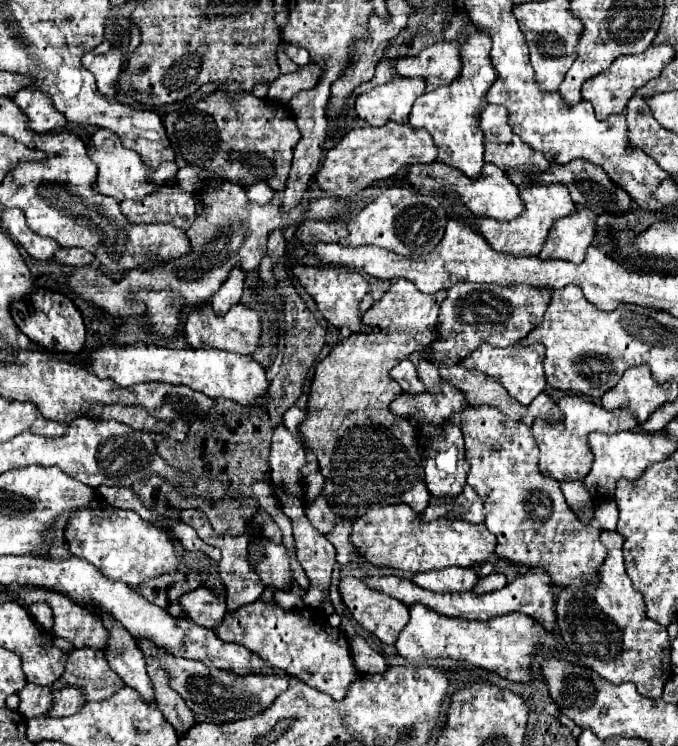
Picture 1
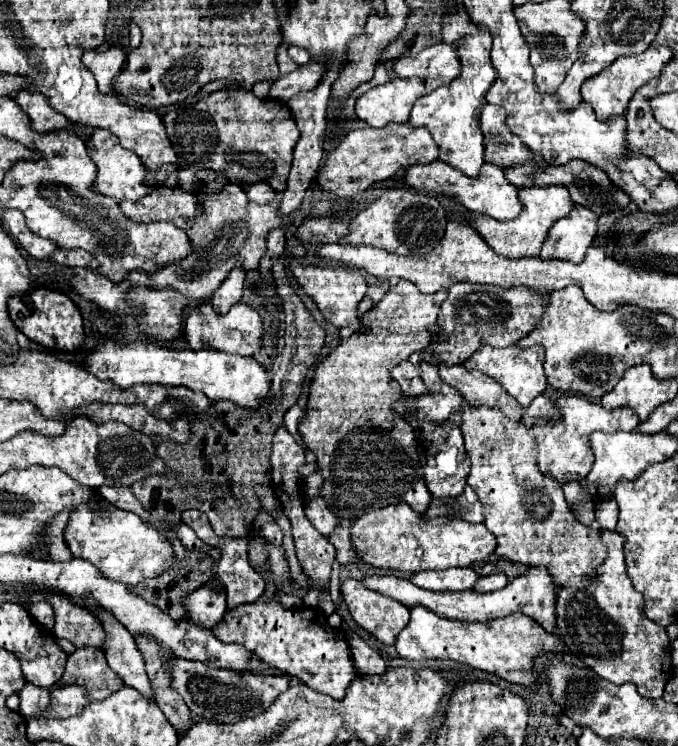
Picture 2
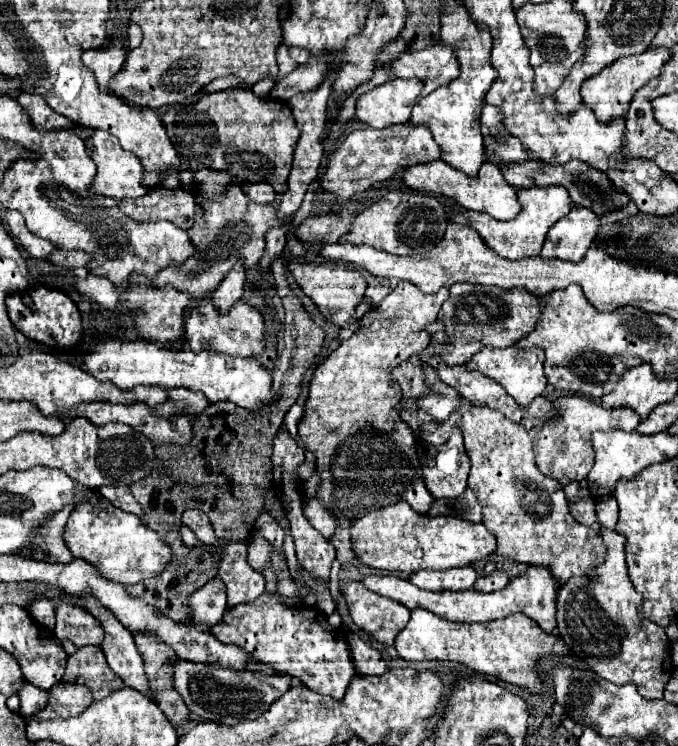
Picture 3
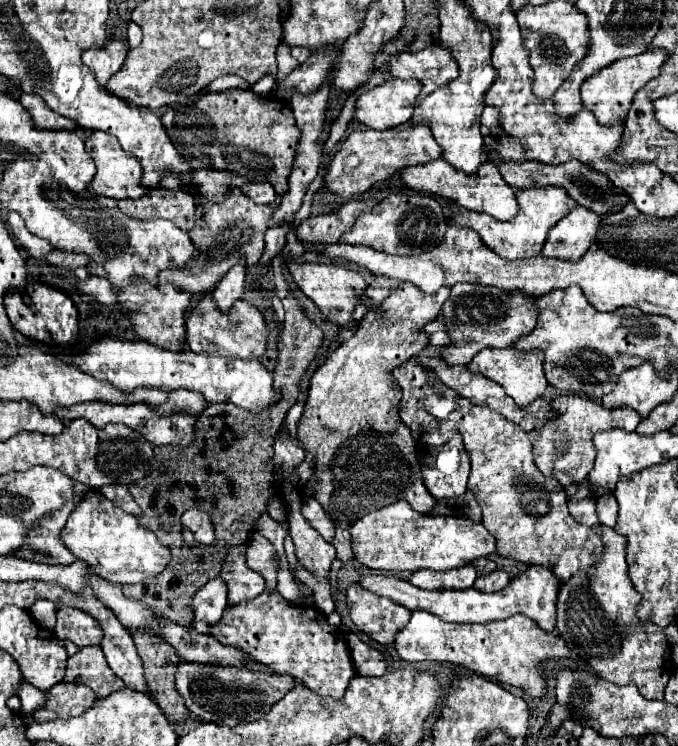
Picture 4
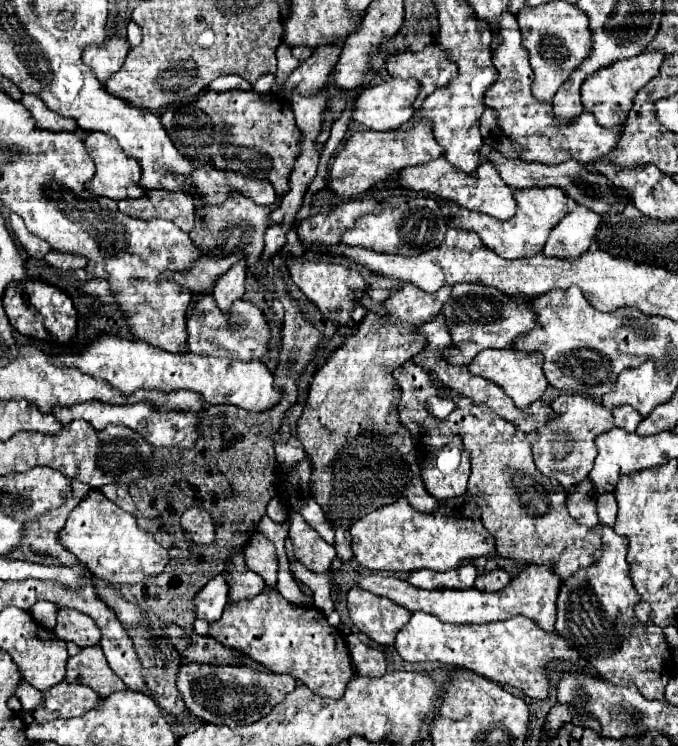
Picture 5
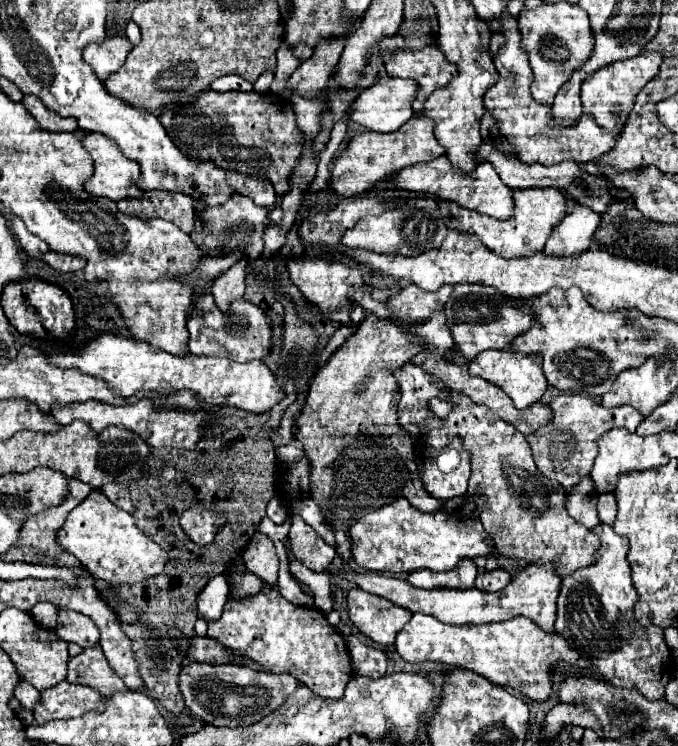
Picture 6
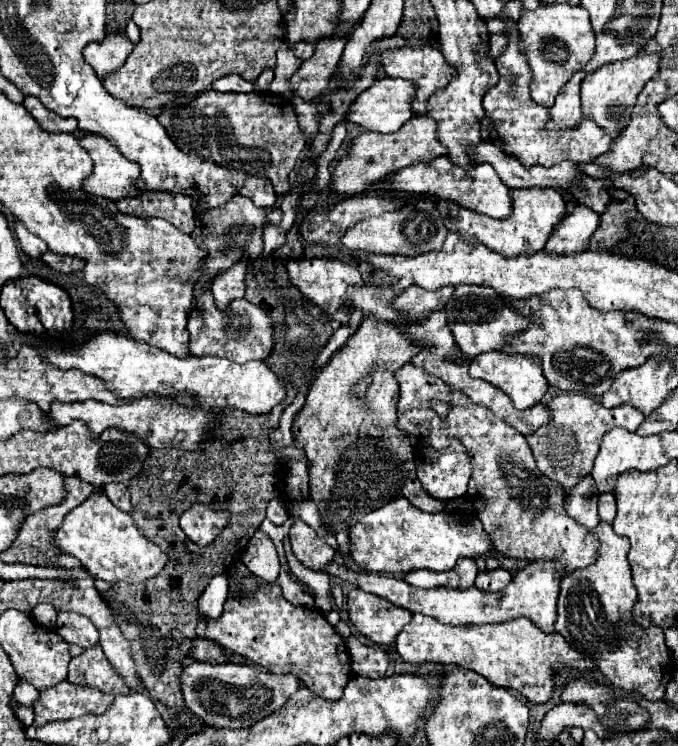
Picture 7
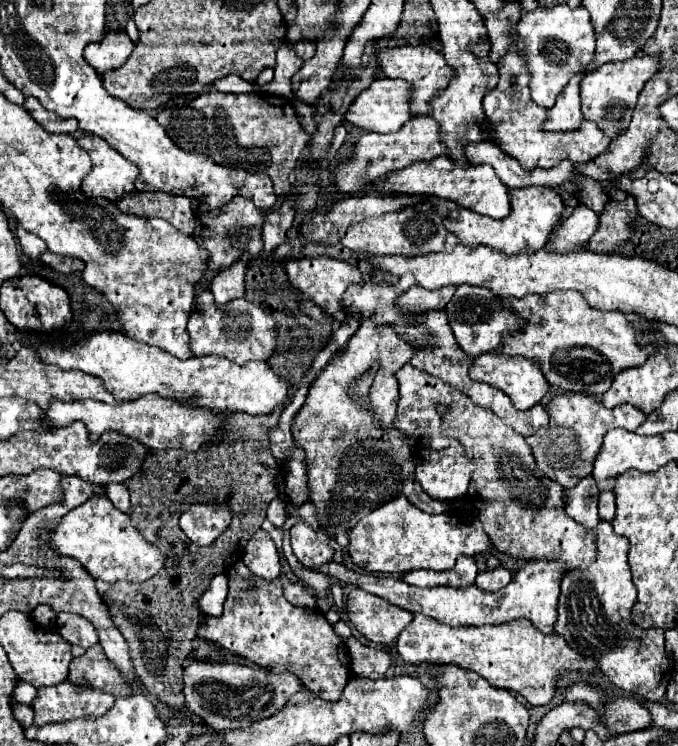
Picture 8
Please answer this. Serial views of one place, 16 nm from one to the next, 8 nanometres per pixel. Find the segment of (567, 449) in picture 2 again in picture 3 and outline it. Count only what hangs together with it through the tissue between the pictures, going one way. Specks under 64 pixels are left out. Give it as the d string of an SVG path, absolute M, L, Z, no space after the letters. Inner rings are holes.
M578 394L574 396L560 396L554 400L554 408L558 410L560 418L542 424L540 428L530 430L532 440L534 440L534 450L536 450L536 464L544 476L556 478L560 484L570 484L570 482L582 482L586 480L588 472L592 470L594 464L594 448L592 448L592 434L602 430L626 430L634 432L640 416L632 412L632 408L614 408L606 410L600 404L582 398Z

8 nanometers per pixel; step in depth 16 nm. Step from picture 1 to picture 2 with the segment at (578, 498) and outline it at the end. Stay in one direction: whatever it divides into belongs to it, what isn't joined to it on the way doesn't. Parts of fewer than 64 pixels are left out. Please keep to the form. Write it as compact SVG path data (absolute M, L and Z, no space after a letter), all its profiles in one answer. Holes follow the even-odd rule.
M568 482L568 484L562 486L562 490L564 490L564 494L566 494L568 504L580 504L580 502L588 500L588 496L584 494L584 488L582 488L580 482Z

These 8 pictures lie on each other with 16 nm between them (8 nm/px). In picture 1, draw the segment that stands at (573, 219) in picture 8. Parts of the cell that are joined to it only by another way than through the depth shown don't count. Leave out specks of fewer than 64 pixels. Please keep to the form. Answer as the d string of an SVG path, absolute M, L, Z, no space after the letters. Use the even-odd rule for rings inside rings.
M572 212L560 218L552 226L540 258L582 262L586 248L592 244L592 238L596 234L596 220L598 216L594 212Z

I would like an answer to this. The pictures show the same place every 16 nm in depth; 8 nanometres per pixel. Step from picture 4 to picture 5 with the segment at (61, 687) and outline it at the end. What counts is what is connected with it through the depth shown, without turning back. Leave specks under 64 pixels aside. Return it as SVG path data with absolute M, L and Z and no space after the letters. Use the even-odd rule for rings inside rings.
M60 682L46 692L42 692L44 700L34 710L34 720L38 724L44 724L48 720L56 718L74 718L82 716L92 708L98 708L102 704L102 696L98 696L92 688L82 684L70 684Z

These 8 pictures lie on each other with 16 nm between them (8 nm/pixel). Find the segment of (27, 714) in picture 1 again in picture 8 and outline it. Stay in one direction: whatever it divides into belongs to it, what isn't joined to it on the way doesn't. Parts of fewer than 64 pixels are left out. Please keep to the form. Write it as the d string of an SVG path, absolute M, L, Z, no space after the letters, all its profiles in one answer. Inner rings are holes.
M18 682L16 684L16 690L14 690L14 700L16 702L30 706L34 698L36 698L36 688L32 684L28 684L28 682Z

